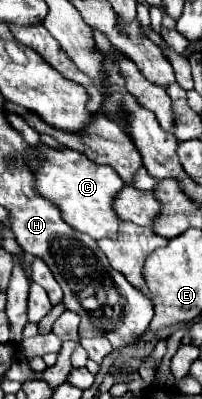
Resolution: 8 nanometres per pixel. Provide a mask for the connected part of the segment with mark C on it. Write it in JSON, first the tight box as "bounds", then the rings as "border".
{"bounds":[35,145,125,241],"border":[[[41,145],[41,153],[45,161],[35,173],[35,187],[39,189],[39,193],[49,197],[55,205],[59,205],[65,221],[73,225],[73,229],[87,233],[95,241],[103,237],[119,239],[121,219],[113,209],[113,201],[119,195],[119,191],[125,187],[121,177],[117,177],[117,173],[113,173],[113,169],[109,169],[107,165],[97,165],[91,159],[87,159],[85,153],[75,149],[55,151]]]}

